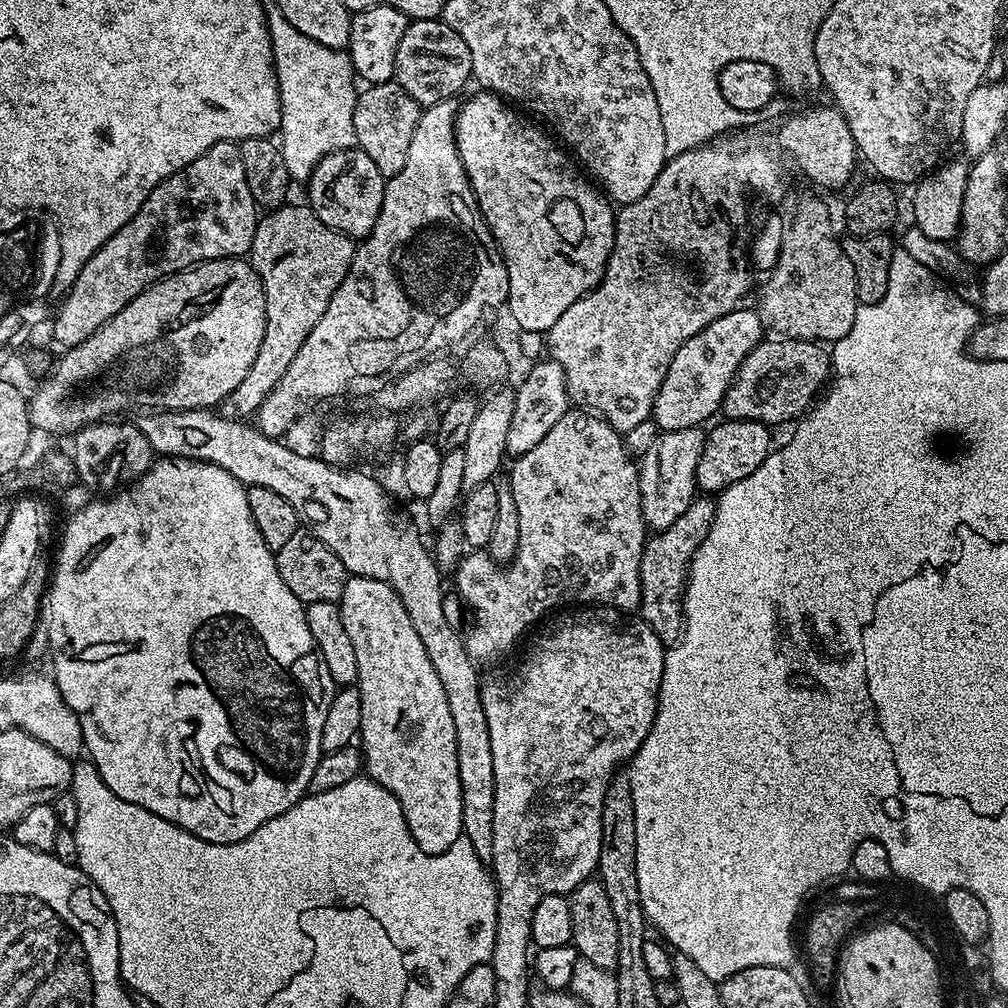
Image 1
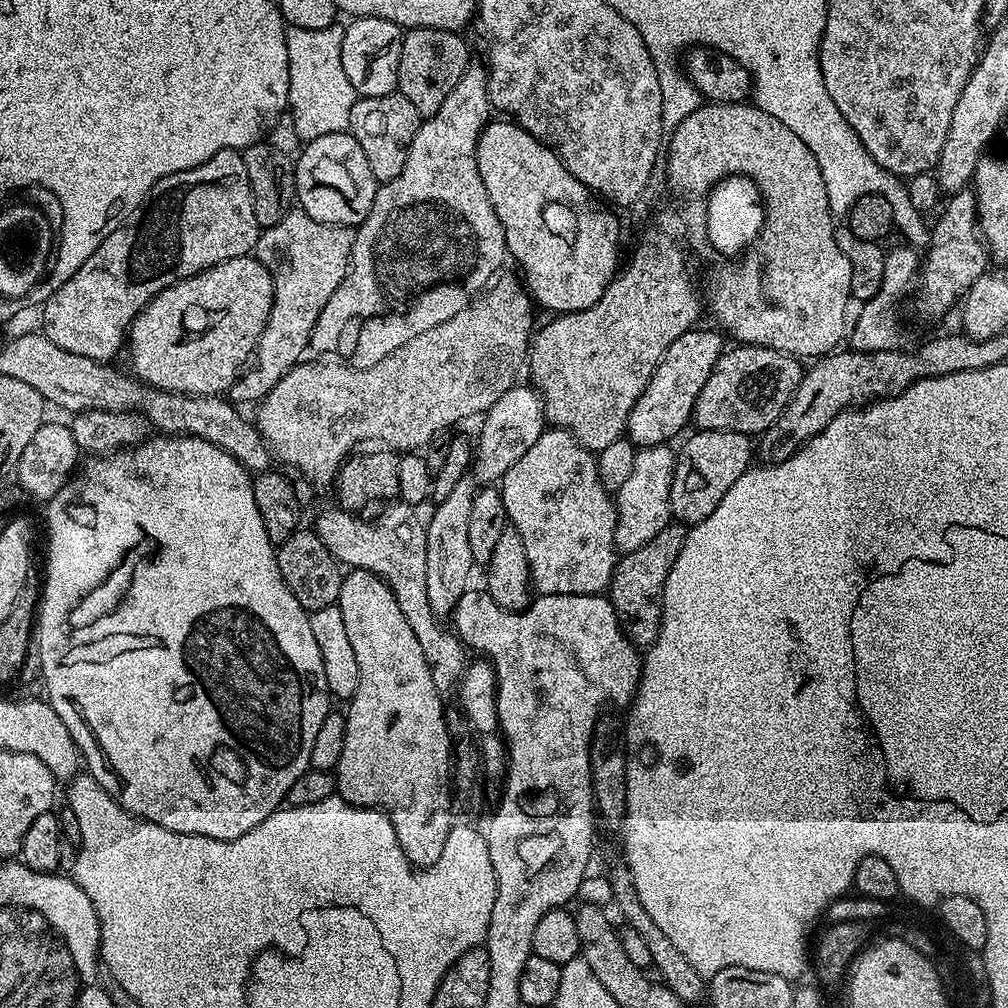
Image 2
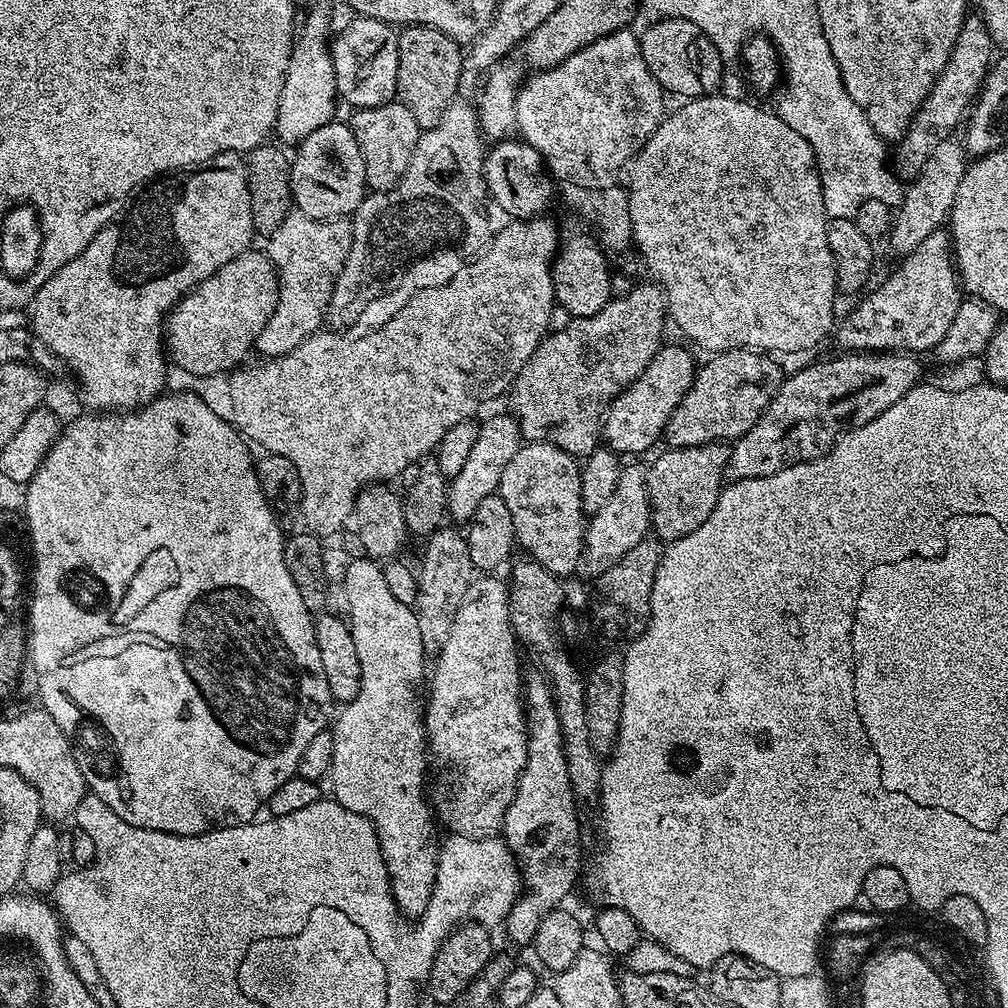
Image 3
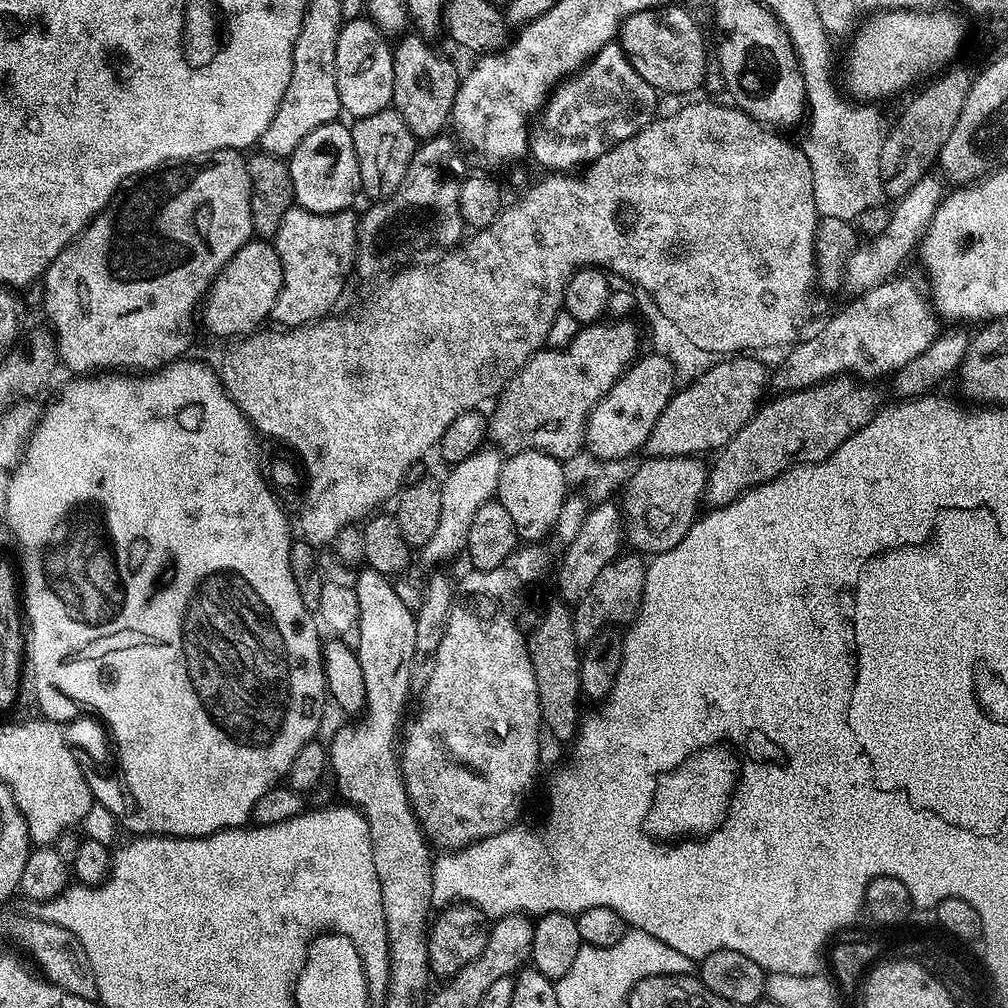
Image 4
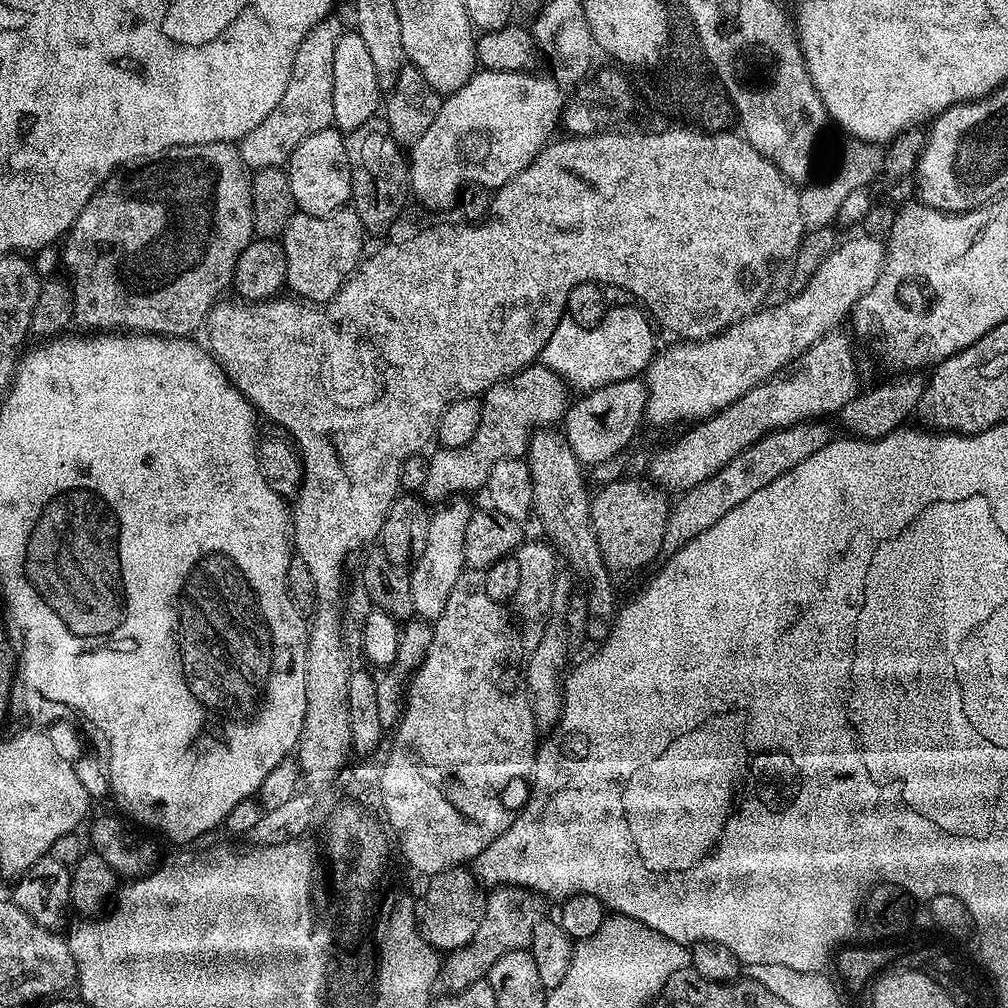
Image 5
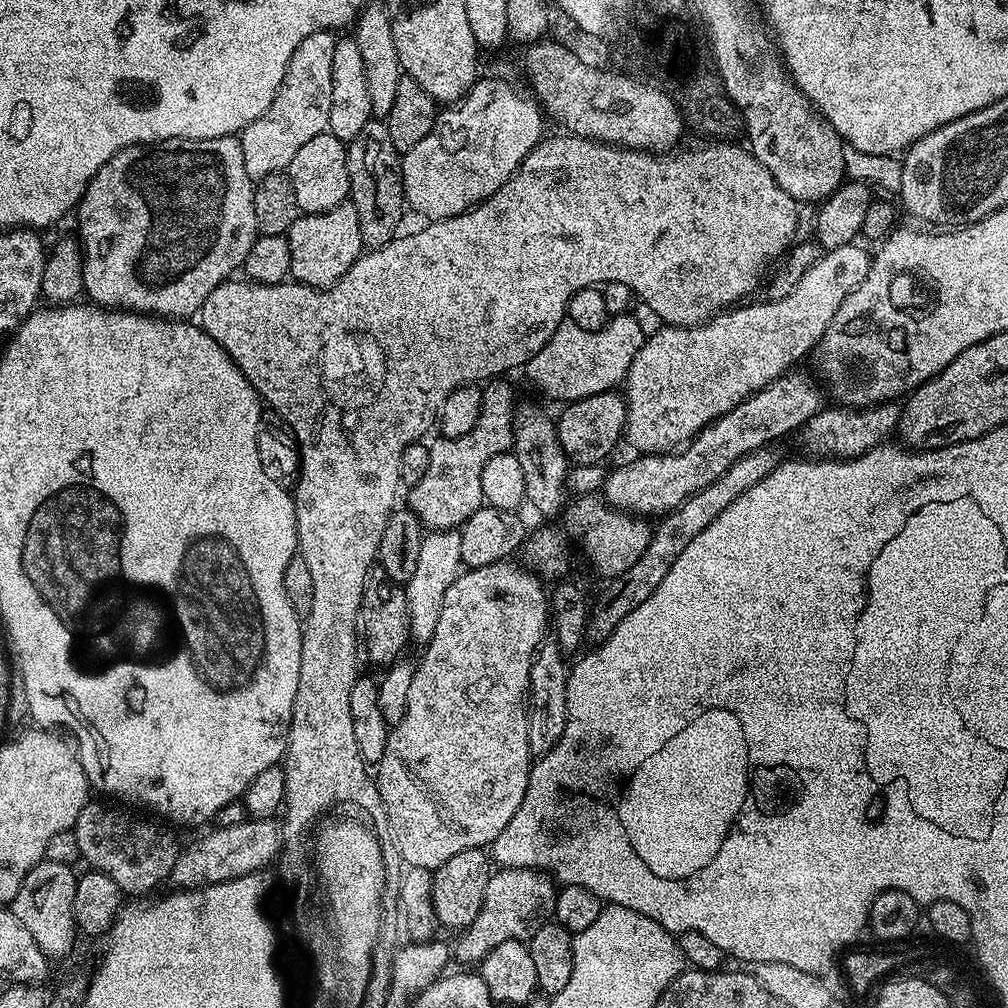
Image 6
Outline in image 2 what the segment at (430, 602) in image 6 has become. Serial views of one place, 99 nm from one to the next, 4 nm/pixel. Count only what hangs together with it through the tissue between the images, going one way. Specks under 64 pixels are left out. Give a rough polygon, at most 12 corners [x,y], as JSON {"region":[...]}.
{"region":[[520,382],[479,421],[477,481],[503,481],[546,431],[544,402]]}

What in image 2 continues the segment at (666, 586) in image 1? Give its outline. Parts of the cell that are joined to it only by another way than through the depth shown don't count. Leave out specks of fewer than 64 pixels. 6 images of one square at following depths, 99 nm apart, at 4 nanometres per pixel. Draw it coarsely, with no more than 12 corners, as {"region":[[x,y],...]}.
{"region":[[685,525],[617,559],[610,599],[637,649],[658,638]]}

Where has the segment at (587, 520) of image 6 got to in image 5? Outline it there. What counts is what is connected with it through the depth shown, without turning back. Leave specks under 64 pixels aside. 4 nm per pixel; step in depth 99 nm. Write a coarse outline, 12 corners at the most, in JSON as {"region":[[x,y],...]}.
{"region":[[625,478],[591,497],[602,558],[636,572],[664,552],[669,493]]}

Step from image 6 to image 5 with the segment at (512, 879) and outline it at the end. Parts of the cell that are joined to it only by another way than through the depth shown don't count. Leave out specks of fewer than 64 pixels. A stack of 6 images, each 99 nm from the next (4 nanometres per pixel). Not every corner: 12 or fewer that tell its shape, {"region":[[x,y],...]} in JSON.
{"region":[[500,886],[466,946],[443,957],[435,991],[457,996],[504,954],[532,947],[541,897]]}

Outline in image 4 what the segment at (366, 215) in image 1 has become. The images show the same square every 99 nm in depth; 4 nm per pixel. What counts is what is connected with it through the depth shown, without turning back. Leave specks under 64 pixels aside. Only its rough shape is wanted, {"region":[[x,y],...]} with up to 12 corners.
{"region":[[347,123],[318,126],[287,157],[295,203],[351,209],[362,192]]}

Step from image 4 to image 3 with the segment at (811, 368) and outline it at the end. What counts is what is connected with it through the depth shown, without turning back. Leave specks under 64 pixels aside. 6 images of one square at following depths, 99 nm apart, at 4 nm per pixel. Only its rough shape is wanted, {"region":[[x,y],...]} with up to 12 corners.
{"region":[[938,230],[834,332],[854,352],[931,353],[962,299]]}

